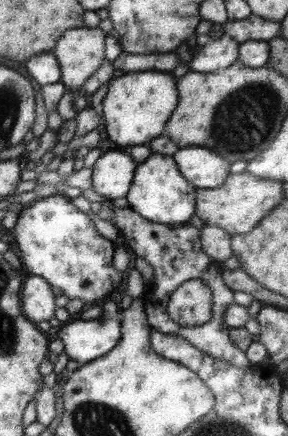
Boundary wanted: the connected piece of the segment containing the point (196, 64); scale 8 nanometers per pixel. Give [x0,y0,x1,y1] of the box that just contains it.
[189,34,239,74]

